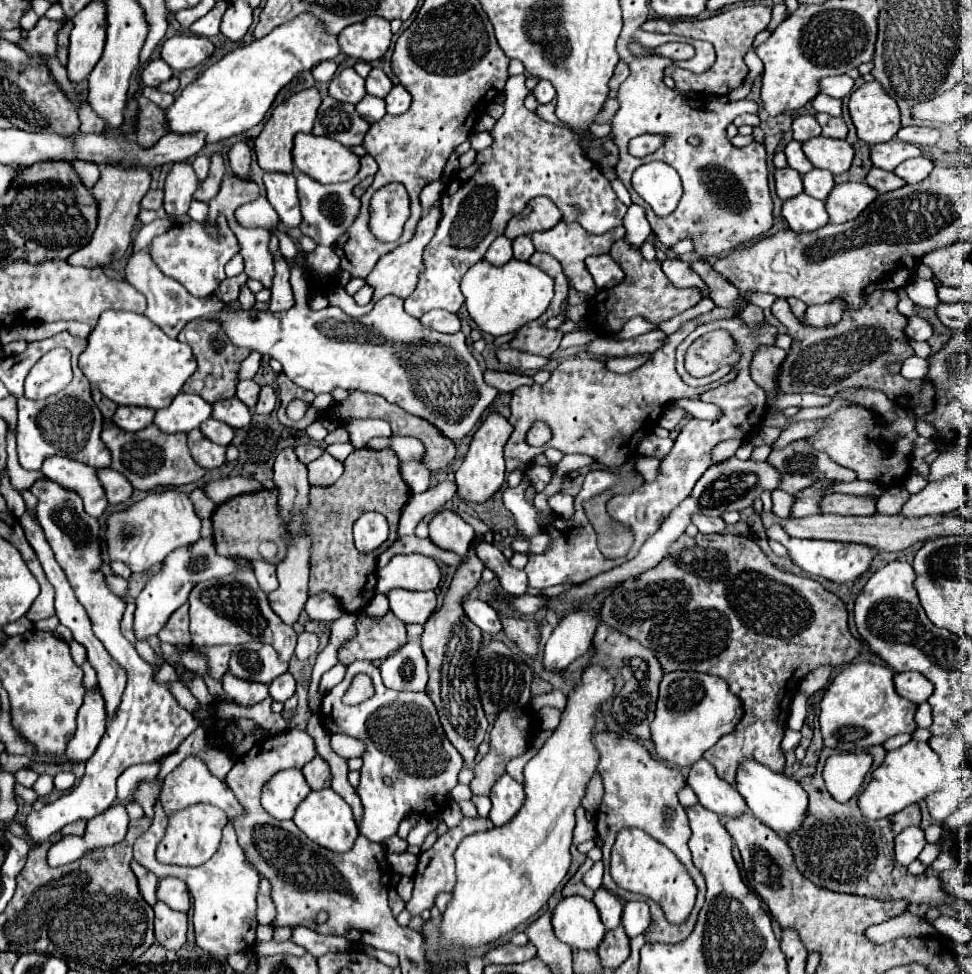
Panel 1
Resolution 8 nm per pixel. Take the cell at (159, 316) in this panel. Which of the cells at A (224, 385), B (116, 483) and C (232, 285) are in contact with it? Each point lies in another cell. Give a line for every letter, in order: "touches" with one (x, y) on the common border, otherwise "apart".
A: touches (187, 322)
B: apart
C: touches (219, 298)

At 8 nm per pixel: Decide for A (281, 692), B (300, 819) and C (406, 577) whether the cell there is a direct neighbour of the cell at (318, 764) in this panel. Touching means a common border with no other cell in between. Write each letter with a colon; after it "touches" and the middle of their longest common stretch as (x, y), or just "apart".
A: apart
B: touches (321, 788)
C: apart

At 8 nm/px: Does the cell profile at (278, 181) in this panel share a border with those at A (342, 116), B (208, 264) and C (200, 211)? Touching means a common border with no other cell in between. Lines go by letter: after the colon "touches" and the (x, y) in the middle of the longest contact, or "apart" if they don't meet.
A: apart
B: apart
C: apart

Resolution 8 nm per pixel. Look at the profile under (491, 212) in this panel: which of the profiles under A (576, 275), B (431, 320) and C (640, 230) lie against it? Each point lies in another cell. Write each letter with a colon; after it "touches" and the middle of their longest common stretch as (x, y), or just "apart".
A: touches (586, 231)
B: touches (440, 309)
C: touches (624, 216)

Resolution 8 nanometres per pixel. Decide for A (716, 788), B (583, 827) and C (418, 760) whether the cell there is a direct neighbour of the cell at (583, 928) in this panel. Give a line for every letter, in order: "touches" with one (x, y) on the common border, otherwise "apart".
A: apart
B: apart
C: apart

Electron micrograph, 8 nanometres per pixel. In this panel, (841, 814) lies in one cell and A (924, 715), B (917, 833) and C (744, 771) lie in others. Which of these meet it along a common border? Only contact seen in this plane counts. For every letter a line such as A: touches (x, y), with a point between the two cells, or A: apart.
A: apart
B: touches (893, 845)
C: touches (805, 810)

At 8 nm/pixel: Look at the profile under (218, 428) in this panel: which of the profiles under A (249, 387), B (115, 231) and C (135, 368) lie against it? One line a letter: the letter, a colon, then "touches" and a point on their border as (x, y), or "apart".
A: apart
B: apart
C: apart

